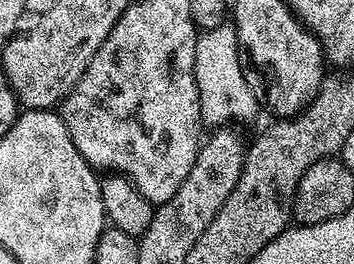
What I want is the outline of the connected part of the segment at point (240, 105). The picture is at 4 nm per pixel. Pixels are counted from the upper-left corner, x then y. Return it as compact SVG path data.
M226 21L215 29L198 34L193 72L195 85L199 89L201 121L206 128L216 129L232 123L249 123L256 117L259 100L251 85L247 85L247 77L243 77L237 28L232 22Z

